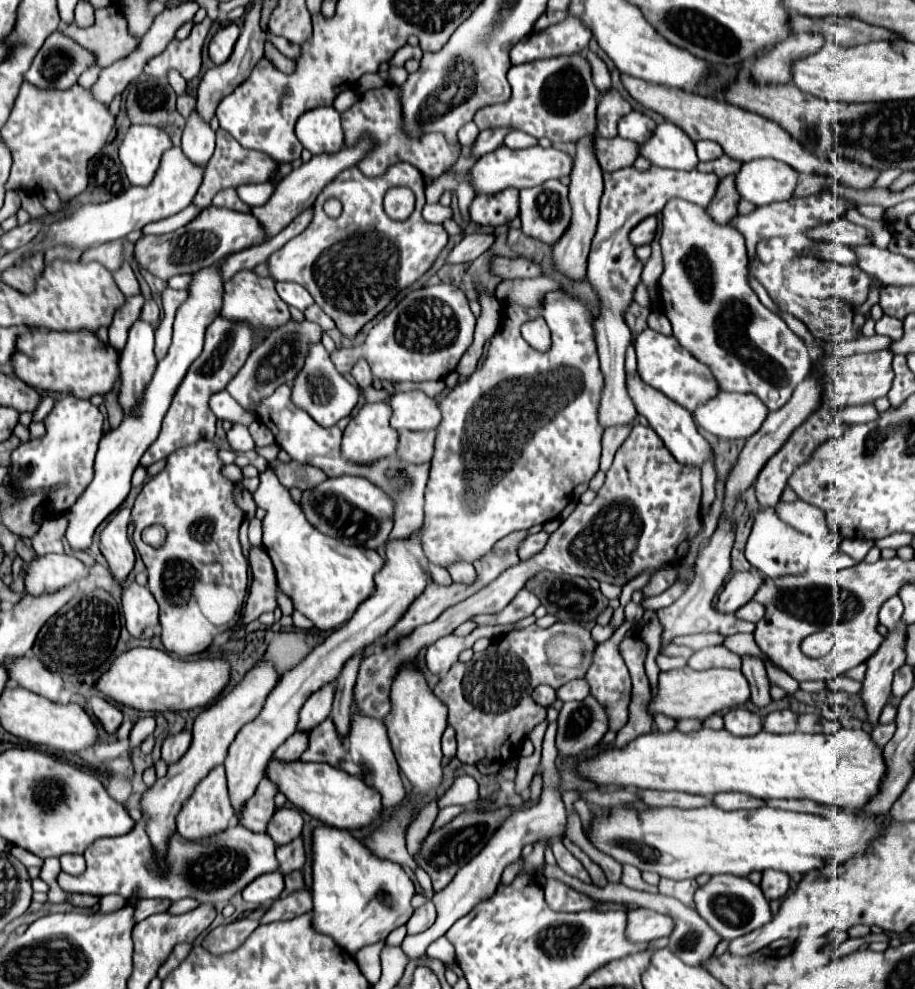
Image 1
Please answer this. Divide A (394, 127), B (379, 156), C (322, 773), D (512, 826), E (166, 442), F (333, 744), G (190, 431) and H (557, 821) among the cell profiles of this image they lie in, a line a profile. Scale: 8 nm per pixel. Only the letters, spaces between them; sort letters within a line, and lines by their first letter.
A B
C
D H
E G
F

